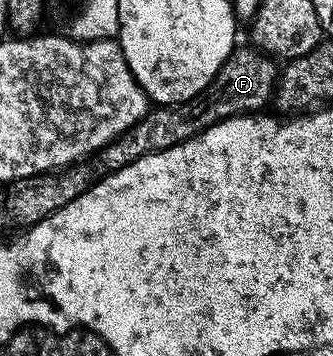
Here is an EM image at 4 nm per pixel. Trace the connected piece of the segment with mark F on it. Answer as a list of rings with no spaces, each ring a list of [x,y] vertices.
[[[234,48],[233,54],[225,60],[223,67],[219,67],[215,79],[211,79],[207,88],[192,101],[150,108],[149,114],[139,119],[135,127],[131,127],[100,150],[102,170],[121,169],[143,155],[155,155],[159,151],[167,151],[167,147],[175,147],[228,117],[239,117],[243,113],[264,110],[266,108],[264,105],[268,101],[270,104],[274,96],[279,65],[274,58],[262,53],[260,49],[248,48]]]

